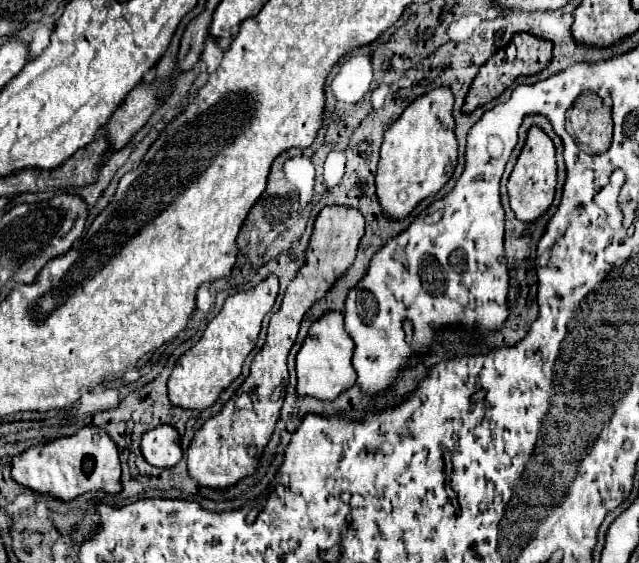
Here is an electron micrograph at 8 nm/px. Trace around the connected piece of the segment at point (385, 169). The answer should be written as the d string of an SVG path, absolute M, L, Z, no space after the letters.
M434 88L408 104L400 118L386 130L376 172L376 192L384 216L408 216L420 200L434 196L450 180L458 150L452 106L452 90Z

